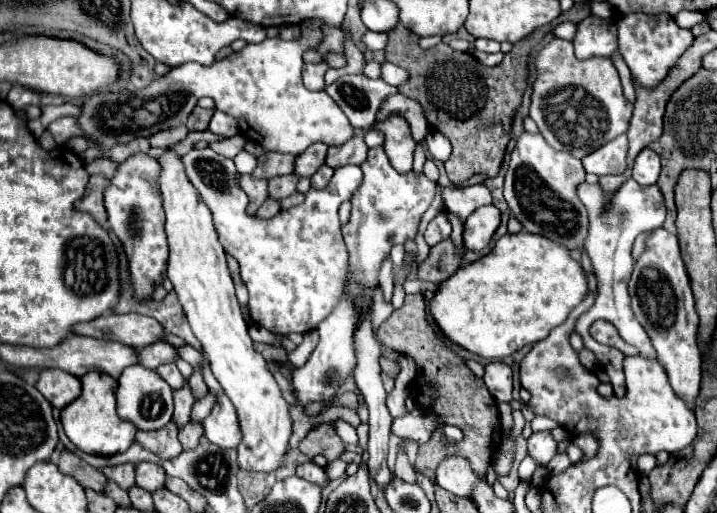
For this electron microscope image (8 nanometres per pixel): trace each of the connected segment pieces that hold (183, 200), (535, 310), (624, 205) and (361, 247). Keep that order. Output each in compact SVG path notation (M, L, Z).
M165 151L157 161L161 165L159 189L167 215L167 277L179 295L195 337L203 345L203 353L207 353L215 379L237 409L243 431L243 441L237 447L239 469L251 473L271 473L281 465L287 453L287 439L291 437L291 417L287 413L287 403L283 401L279 385L267 369L267 361L253 349L253 341L247 333L247 323L237 303L235 287L227 269L227 255L217 239L209 207L201 199L199 191L191 185L185 165L175 151Z
M533 233L503 235L493 251L465 267L459 267L447 281L443 281L433 299L429 301L429 313L441 333L461 349L479 355L489 361L501 361L525 345L545 339L551 329L567 319L567 313L583 301L587 293L587 279L583 267L571 259L569 251Z
M625 179L611 195L605 193L601 189L601 185L589 185L589 183L581 183L577 187L579 199L583 201L583 205L587 207L589 213L589 237L585 241L585 249L589 253L591 265L593 265L593 273L597 277L597 295L595 295L595 303L589 311L585 311L577 323L575 323L575 333L579 333L583 337L583 345L595 353L599 365L605 369L605 373L611 379L613 391L617 397L623 397L626 393L625 375L623 375L623 353L615 347L607 347L607 345L599 345L591 335L589 335L589 327L597 321L597 319L605 319L613 325L619 327L619 335L625 343L637 347L639 353L647 355L649 359L653 359L657 353L651 345L651 339L647 337L645 329L639 325L639 321L635 321L635 315L631 311L629 305L629 293L627 293L627 283L631 277L631 271L635 267L635 259L631 255L631 247L635 237L641 231L649 231L649 229L657 229L663 225L665 221L665 205L663 205L663 195L659 193L657 185L649 185L643 187L639 185L635 179Z
M383 147L369 149L367 161L361 165L363 169L363 183L355 191L355 197L351 199L351 219L343 227L343 239L349 249L349 267L345 275L347 283L359 283L365 289L365 301L373 303L373 291L379 285L379 269L381 263L389 257L389 251L397 243L405 243L407 239L413 239L421 221L421 215L431 205L437 183L429 181L425 175L409 173L401 175L397 173Z

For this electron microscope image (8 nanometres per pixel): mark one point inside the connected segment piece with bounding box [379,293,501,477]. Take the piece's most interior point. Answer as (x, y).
(444, 378)

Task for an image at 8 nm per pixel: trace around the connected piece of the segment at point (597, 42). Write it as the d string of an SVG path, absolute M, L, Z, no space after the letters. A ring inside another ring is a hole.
M587 17L577 25L577 35L573 39L575 57L591 59L591 57L611 57L617 51L617 33L615 21Z

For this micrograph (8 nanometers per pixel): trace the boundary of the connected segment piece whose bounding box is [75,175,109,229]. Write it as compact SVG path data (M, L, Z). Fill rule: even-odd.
M93 175L87 183L85 195L81 197L81 201L75 203L75 209L91 213L93 219L101 225L101 227L109 227L107 225L107 213L103 209L103 189L107 187L107 179L103 179L101 175Z

